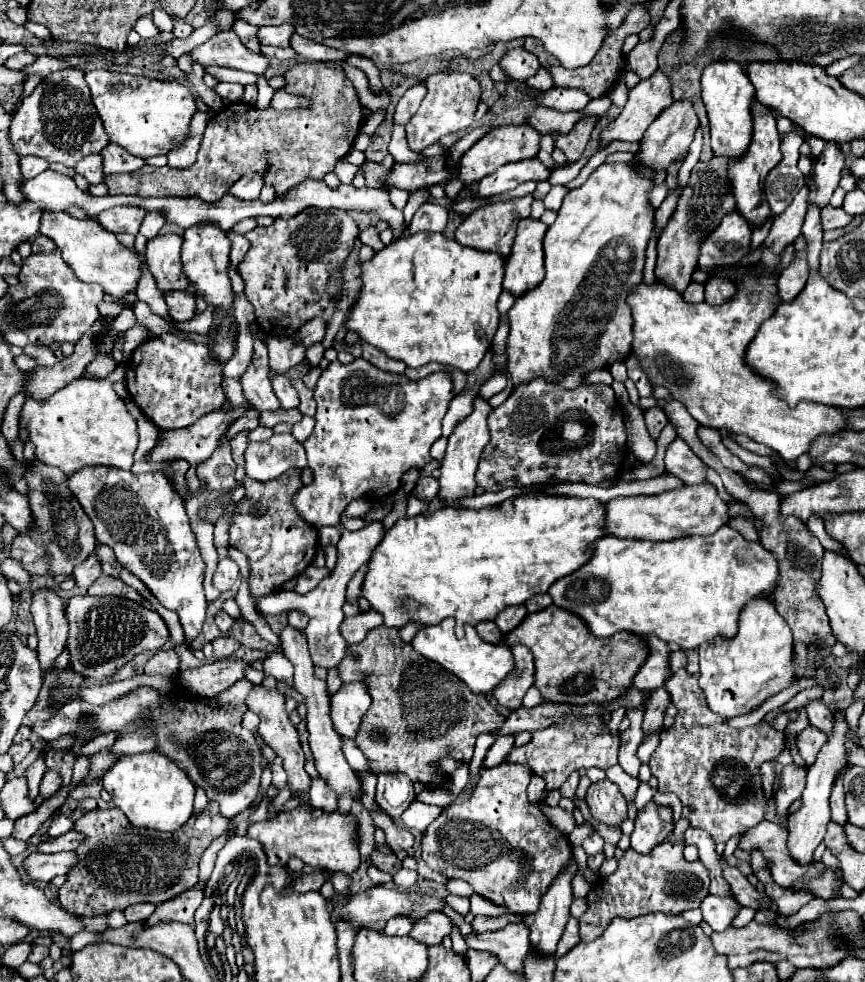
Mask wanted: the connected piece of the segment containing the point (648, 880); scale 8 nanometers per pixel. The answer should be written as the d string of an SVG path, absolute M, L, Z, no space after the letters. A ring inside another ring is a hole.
M667 838L663 844L653 848L651 854L637 854L633 848L619 860L619 868L613 876L603 880L601 888L593 888L587 894L587 912L579 918L579 934L583 942L591 942L607 928L615 918L635 918L651 912L679 914L689 908L699 908L701 900L709 894L707 868L701 862L687 862L683 858L683 838Z

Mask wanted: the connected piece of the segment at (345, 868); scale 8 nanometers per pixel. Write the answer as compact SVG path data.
M295 808L289 812L279 812L277 818L273 820L263 820L263 822L255 822L247 828L249 838L259 840L259 844L263 844L265 854L267 854L267 862L273 866L285 866L289 858L297 856L301 858L307 866L311 868L327 868L333 872L343 872L343 874L351 874L359 868L359 850L353 842L353 836L357 832L357 820L349 814L343 816L339 812L333 814L325 814L317 808Z

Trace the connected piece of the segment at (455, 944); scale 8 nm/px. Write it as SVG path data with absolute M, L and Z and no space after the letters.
M453 924L453 930L451 930L450 938L452 940L452 950L459 954L460 956L464 956L468 950L468 946L460 933L459 928Z

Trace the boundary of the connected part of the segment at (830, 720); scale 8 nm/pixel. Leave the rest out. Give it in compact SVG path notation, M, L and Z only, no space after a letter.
M813 700L807 704L807 714L811 726L823 730L827 736L831 736L833 726L835 726L835 712L831 712L821 700Z

